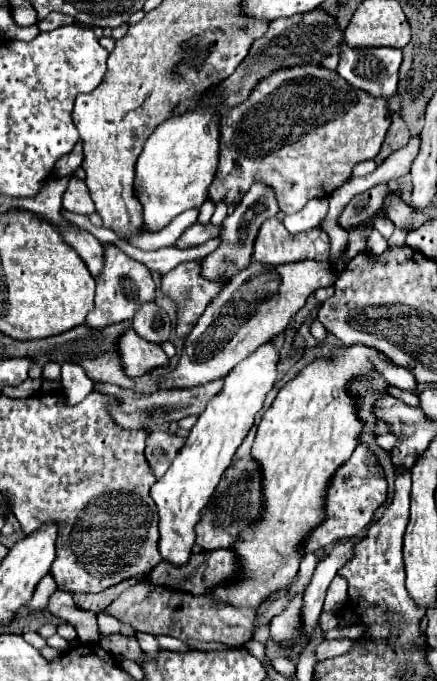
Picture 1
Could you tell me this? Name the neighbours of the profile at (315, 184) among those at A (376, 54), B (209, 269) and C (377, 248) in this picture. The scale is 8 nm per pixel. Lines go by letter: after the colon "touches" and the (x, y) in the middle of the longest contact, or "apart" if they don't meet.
A: touches (359, 88)
B: touches (267, 186)
C: apart

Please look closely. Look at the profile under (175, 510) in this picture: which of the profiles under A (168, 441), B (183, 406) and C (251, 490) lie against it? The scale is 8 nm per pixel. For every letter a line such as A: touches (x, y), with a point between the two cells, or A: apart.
A: touches (172, 460)
B: touches (212, 397)
C: touches (218, 482)

